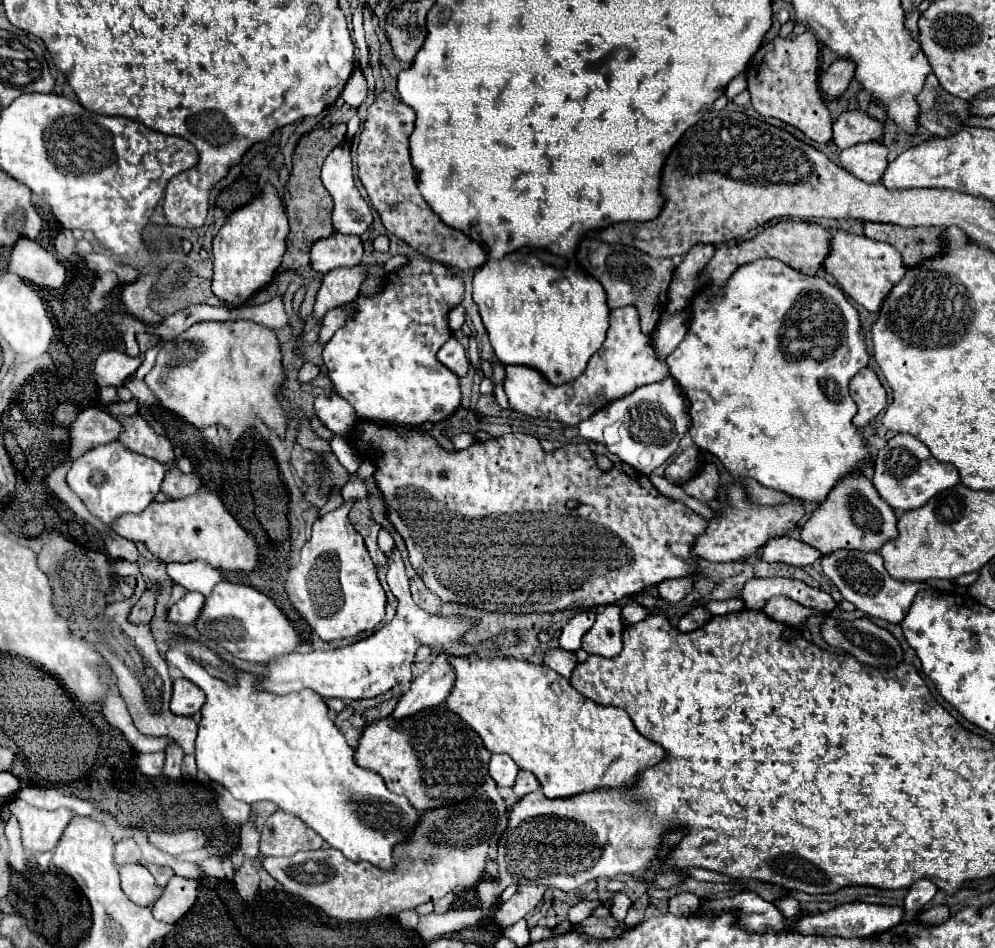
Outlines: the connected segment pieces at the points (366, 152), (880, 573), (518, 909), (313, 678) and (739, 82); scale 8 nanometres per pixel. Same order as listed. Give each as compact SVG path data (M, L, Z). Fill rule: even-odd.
M383 92L369 106L367 120L357 146L358 177L369 196L371 206L381 216L389 234L407 242L413 250L439 260L457 270L475 270L485 264L487 250L481 242L465 236L461 230L441 222L441 218L427 206L417 190L415 170L411 166L409 136L415 130L415 112L391 92Z
M835 550L833 554L825 554L821 558L823 574L833 582L833 586L841 592L845 600L849 600L857 610L861 610L871 620L885 620L899 624L915 594L919 590L931 588L927 584L913 584L913 582L899 582L889 576L883 566L883 558L877 552L861 552L861 550Z
M519 886L519 890L507 902L501 904L501 908L495 914L495 920L501 926L509 926L509 924L525 918L535 908L535 904L539 904L543 900L545 890L547 888L543 888L543 886Z
M393 550L391 554L387 554L387 558L389 558L387 584L389 584L389 590L399 600L395 618L389 624L385 624L381 630L371 634L369 638L349 644L345 648L323 650L323 652L313 650L309 654L293 652L277 660L271 660L267 664L267 672L259 676L263 678L261 686L265 686L265 690L275 694L289 694L289 692L299 692L303 688L311 688L319 692L323 698L341 698L345 702L375 698L383 692L389 692L395 684L411 680L411 668L419 646L425 644L433 648L443 648L449 642L455 642L457 638L461 638L471 628L469 620L433 616L423 608L419 608L411 600L409 582L407 582L399 552Z
M739 74L737 78L733 78L731 82L729 82L729 86L727 86L727 90L725 90L725 96L729 98L729 100L733 100L739 92L743 92L747 88L747 78L745 78L745 74Z

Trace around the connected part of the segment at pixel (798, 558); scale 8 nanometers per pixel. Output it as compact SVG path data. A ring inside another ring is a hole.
M779 536L773 538L765 544L761 558L767 562L785 562L791 566L807 566L819 560L819 552L813 550L809 544L789 538L789 536Z

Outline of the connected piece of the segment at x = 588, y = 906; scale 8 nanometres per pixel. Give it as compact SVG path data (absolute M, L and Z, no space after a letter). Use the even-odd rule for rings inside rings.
M583 900L572 906L568 911L568 919L572 924L576 924L589 917L591 912L603 902L600 900Z

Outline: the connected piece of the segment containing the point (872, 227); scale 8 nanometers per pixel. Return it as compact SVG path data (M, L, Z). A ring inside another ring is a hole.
M863 222L863 230L867 238L895 246L901 252L905 266L915 266L939 252L941 228L903 228L895 224Z

